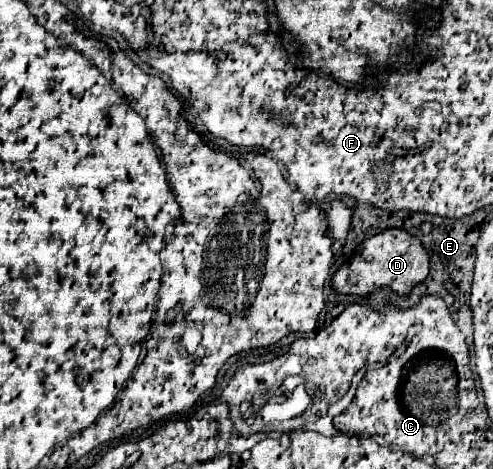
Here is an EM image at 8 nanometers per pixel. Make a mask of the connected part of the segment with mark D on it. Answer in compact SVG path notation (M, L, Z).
M391 228L365 240L355 250L353 258L335 272L331 286L339 294L355 294L363 298L379 288L391 288L395 294L403 296L409 294L413 286L421 284L427 278L427 274L429 274L429 254L419 242L419 238L411 236L405 230Z

